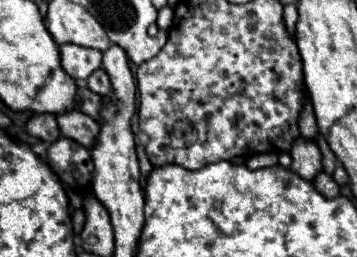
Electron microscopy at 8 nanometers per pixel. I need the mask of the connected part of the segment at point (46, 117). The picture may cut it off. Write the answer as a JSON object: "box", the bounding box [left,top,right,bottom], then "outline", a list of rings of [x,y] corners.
{"box":[27,114,61,144],"outline":[[[35,114],[29,122],[27,122],[27,132],[35,138],[41,138],[49,144],[53,144],[55,140],[61,138],[59,126],[57,126],[57,118],[53,114]]]}

